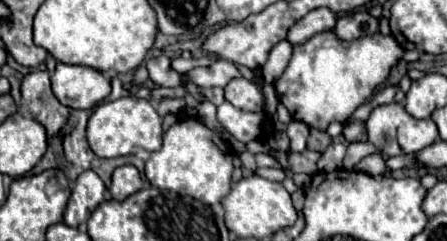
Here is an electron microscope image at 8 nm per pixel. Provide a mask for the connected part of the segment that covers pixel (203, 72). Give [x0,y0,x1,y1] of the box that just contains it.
[183,59,239,89]

